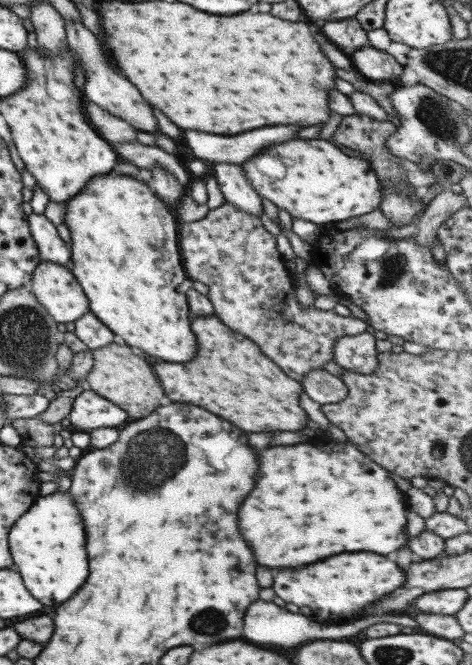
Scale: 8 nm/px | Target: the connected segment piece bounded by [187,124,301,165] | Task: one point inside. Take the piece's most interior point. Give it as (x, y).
(235, 149)

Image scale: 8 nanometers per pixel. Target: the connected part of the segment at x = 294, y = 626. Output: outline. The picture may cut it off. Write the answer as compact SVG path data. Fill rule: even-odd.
M257 600L253 604L249 604L249 608L245 610L245 616L243 616L243 632L241 636L251 640L251 642L257 642L257 644L275 644L275 646L285 646L285 648L291 648L291 646L297 646L301 642L307 642L307 640L339 640L339 638L347 638L347 636L355 636L355 632L359 634L361 630L365 630L367 626L373 624L373 620L376 622L387 622L397 624L402 627L417 628L419 632L426 634L424 630L419 630L417 622L407 616L392 616L383 615L384 617L373 618L361 618L353 624L345 624L345 626L319 626L315 622L309 622L305 616L299 616L299 614L291 614L271 602L263 602L263 600Z

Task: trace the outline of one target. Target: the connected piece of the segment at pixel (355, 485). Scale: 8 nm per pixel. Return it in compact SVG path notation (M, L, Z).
M321 438L315 444L273 446L261 450L257 458L257 484L237 512L239 530L249 542L257 564L267 568L295 568L339 552L389 554L405 544L405 504L399 490L387 471L351 442Z

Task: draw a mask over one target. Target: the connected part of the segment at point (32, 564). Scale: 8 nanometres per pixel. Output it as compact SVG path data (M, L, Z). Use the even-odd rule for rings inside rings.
M56 490L38 496L33 506L13 524L9 532L9 552L29 594L43 606L53 606L73 596L73 592L85 582L85 532L83 520L67 491Z

